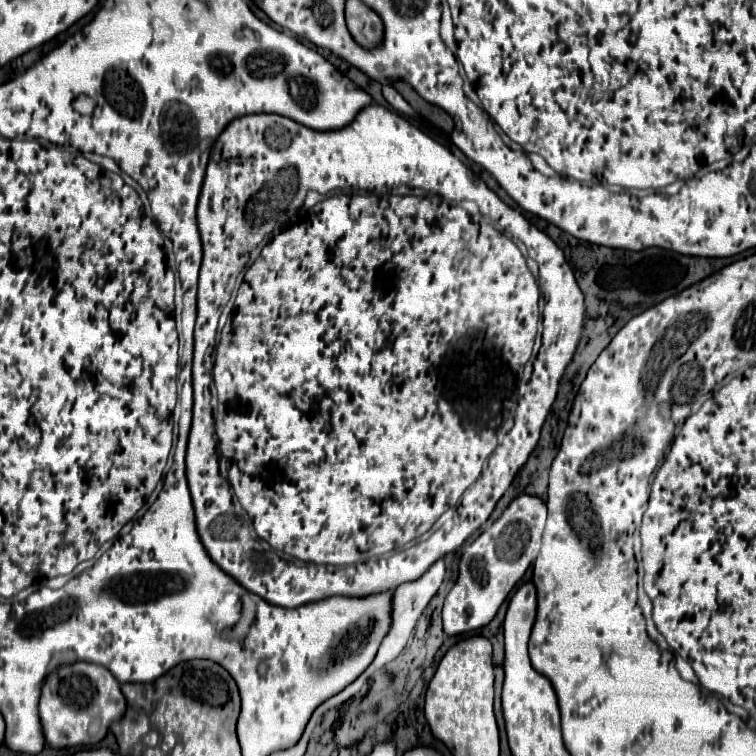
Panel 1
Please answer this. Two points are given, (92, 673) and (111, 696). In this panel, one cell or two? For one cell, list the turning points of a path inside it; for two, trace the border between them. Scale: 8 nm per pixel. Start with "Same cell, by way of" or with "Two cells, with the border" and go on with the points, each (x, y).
Same cell, by way of (101, 687)

